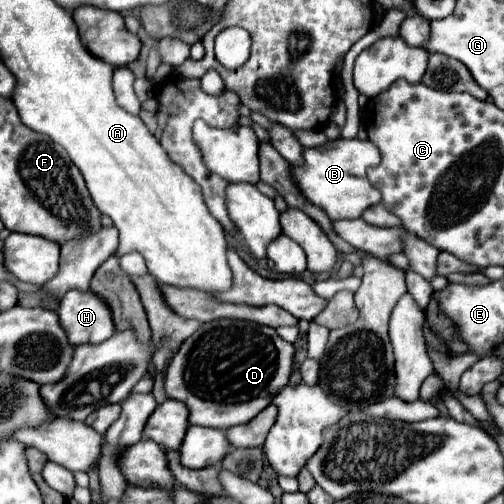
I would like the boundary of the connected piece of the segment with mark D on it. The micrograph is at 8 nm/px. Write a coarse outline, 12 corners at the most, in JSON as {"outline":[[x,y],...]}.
{"outline":[[212,320],[186,338],[164,392],[188,422],[252,420],[288,384],[274,328]]}

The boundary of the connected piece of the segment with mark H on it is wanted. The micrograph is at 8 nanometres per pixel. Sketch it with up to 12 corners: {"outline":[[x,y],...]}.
{"outline":[[68,292],[58,316],[74,346],[116,330],[108,304]]}

